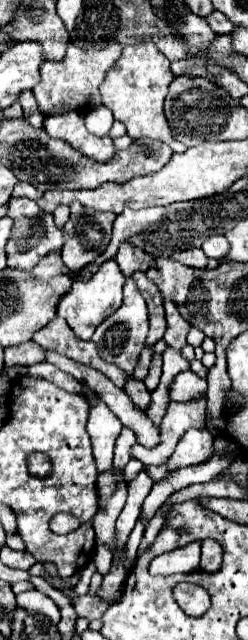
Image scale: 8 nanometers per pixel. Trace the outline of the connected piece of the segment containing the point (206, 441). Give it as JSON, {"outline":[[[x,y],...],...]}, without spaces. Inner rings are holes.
{"outline":[[[191,428],[185,432],[182,439],[176,446],[175,451],[169,458],[169,464],[163,466],[153,466],[153,468],[145,468],[149,472],[149,476],[153,476],[153,480],[161,480],[161,476],[169,474],[175,468],[183,468],[183,466],[195,466],[201,464],[205,460],[209,460],[213,454],[213,434],[197,428]]]}

